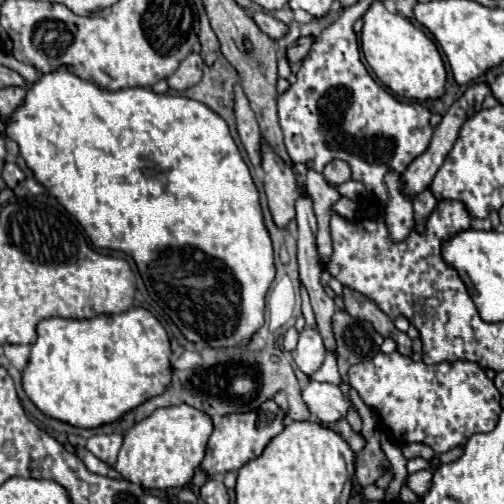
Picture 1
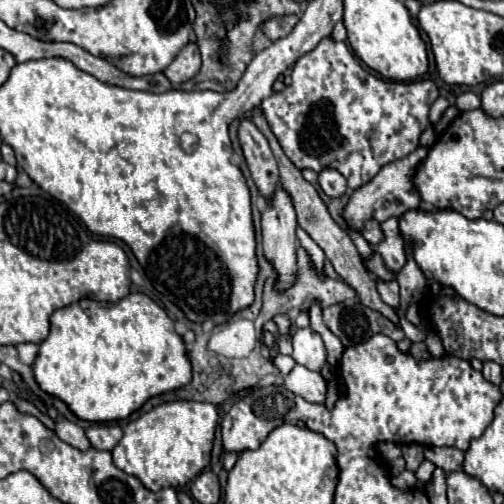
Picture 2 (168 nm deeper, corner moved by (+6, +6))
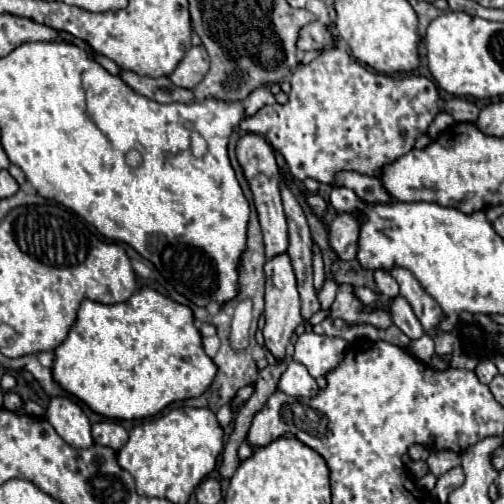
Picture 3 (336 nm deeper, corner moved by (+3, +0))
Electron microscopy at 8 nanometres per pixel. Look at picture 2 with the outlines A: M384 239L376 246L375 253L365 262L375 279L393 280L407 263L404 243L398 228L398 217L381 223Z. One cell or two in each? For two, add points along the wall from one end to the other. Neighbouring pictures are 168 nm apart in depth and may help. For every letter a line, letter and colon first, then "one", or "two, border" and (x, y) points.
A: two, border (375, 253), (380, 257), (383, 265), (395, 275)

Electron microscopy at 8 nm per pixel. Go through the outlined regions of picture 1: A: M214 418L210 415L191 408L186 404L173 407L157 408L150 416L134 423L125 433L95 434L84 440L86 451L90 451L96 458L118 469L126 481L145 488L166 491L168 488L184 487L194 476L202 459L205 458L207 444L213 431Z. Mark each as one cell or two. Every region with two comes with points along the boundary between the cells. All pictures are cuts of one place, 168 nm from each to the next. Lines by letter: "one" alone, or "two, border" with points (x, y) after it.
A: two, border (122, 434), (122, 443), (113, 465)

